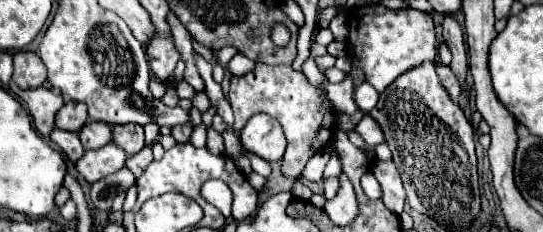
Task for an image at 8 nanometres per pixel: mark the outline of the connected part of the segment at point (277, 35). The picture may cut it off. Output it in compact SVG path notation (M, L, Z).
M277 22L271 28L271 40L275 42L275 46L287 46L287 42L289 42L289 30Z

